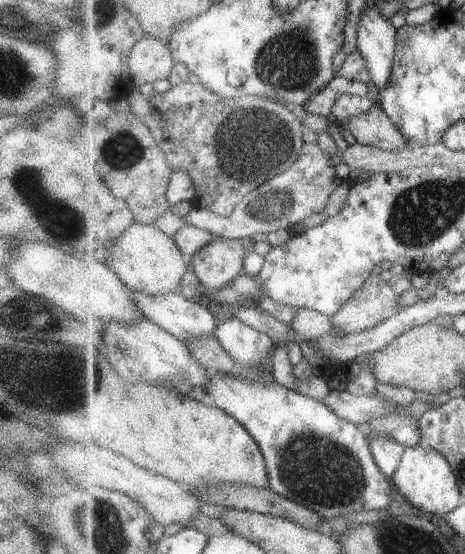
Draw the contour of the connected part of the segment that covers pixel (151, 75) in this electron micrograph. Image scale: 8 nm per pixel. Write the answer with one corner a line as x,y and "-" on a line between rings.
149,37
141,40
131,54
131,69
137,87
155,83
173,74
174,58
169,43

